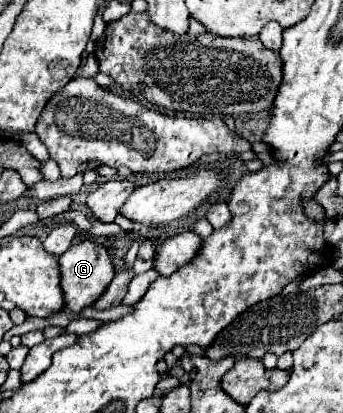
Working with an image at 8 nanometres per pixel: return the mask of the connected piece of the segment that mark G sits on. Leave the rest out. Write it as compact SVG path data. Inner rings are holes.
M82 241L72 245L66 253L60 255L60 273L62 273L62 289L66 295L66 307L74 313L80 313L84 307L90 307L98 297L106 291L110 281L114 279L114 265L108 249L94 241Z

